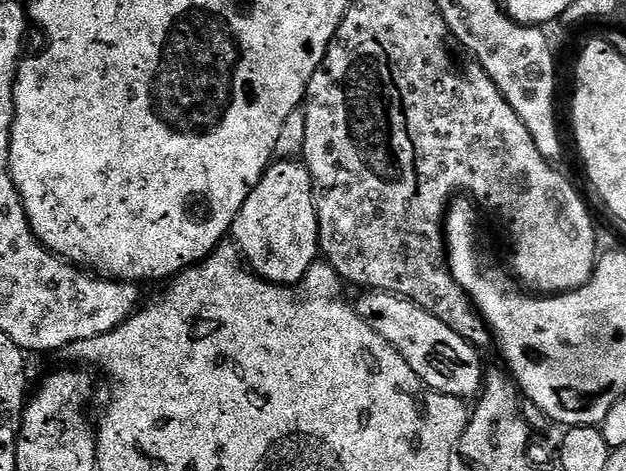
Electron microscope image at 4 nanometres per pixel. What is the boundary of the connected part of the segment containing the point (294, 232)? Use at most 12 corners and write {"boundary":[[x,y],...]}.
{"boundary":[[275,161],[230,229],[246,266],[299,285],[320,258],[311,175]]}

